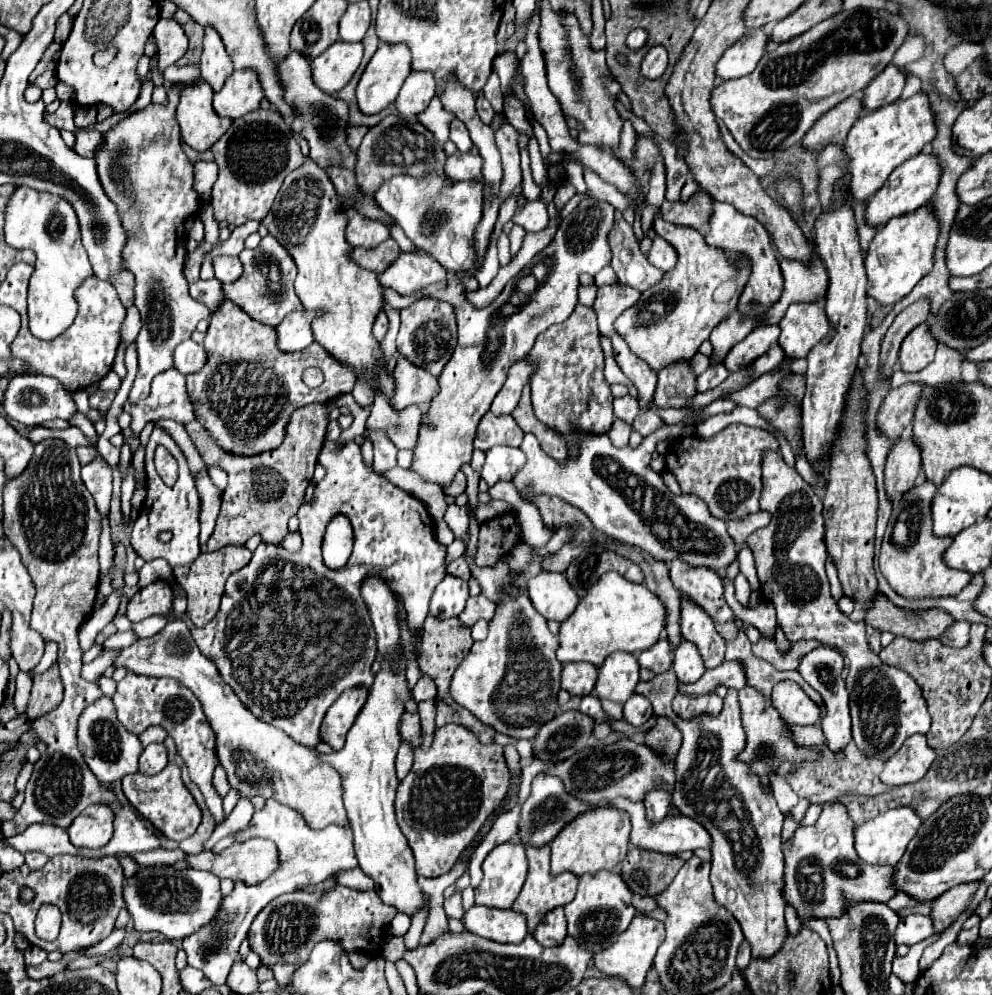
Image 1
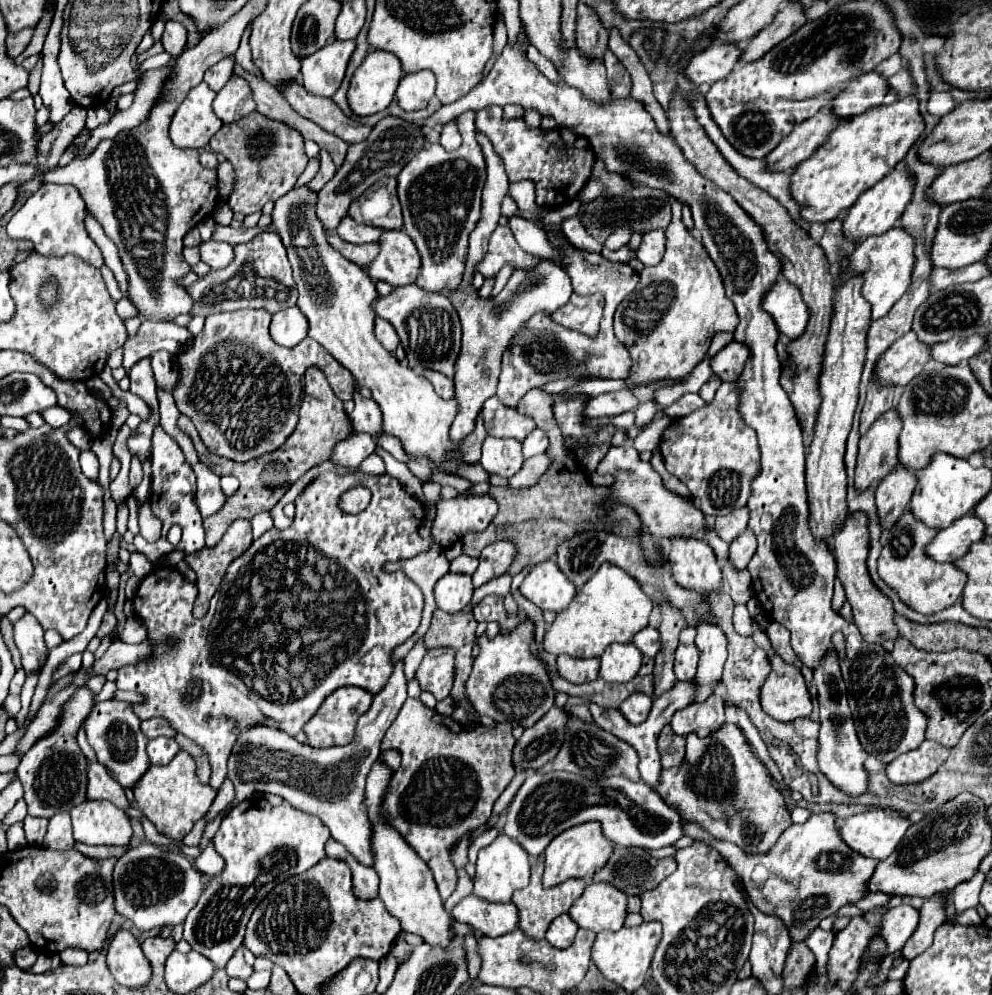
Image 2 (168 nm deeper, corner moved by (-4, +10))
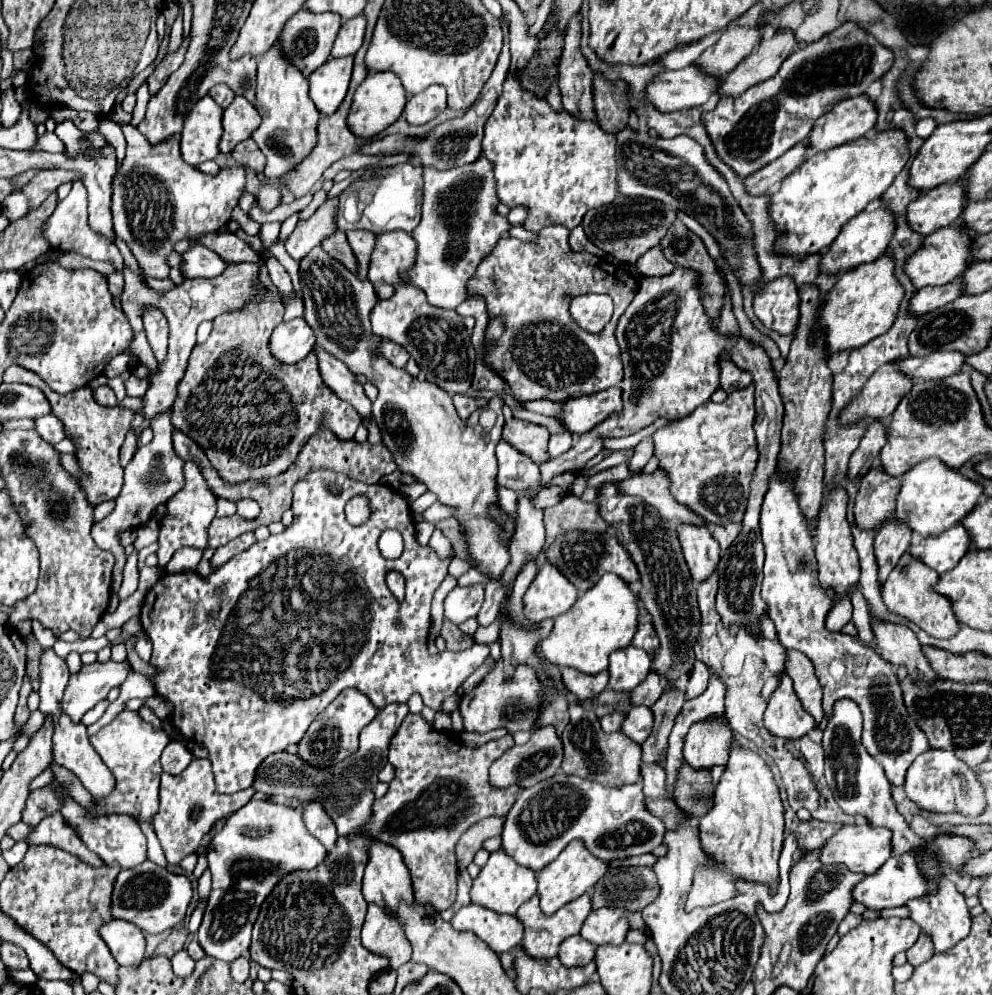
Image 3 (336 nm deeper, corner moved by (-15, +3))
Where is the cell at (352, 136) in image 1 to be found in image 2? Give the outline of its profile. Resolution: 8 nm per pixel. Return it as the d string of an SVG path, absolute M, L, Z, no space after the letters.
M320 150L320 168L316 176L307 184L312 191L319 192L322 187L334 176L336 166L329 152Z

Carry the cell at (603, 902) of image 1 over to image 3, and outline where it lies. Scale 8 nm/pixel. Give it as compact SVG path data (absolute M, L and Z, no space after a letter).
M599 908L587 916L581 928L581 938L585 938L595 946L601 944L615 946L615 944L623 944L627 930L629 924L627 924L625 908Z

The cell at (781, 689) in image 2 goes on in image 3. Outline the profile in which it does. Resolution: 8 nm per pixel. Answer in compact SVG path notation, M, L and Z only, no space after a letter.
M783 676L777 690L771 694L763 726L769 730L769 734L787 740L797 740L815 728L815 720L799 704L789 676Z

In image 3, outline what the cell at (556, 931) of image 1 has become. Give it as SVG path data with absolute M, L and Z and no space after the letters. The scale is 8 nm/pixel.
M571 936L567 940L561 942L561 948L559 948L559 960L565 968L571 968L571 966L583 966L583 964L589 964L595 956L595 944L583 940L581 936Z

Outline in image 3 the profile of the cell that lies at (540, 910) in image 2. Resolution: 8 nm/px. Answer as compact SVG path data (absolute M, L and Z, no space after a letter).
M583 894L581 898L577 898L577 900L569 902L569 904L565 904L563 908L559 908L559 910L555 912L555 916L545 918L545 914L543 914L541 908L539 908L539 898L533 896L533 898L531 898L527 904L523 904L523 906L517 910L517 914L515 914L515 916L523 922L523 926L525 926L525 936L523 936L523 942L521 942L523 950L527 952L527 956L531 956L531 958L535 958L535 960L555 958L555 956L557 956L557 950L559 950L559 944L561 944L565 938L579 934L579 930L581 930L585 918L589 916L589 912L591 912L591 900L589 900L589 894Z

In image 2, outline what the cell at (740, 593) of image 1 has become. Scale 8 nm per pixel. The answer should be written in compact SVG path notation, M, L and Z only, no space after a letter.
M736 605L734 607L734 627L742 633L742 635L752 635L752 627L750 627L750 615L748 615L748 609L746 605Z

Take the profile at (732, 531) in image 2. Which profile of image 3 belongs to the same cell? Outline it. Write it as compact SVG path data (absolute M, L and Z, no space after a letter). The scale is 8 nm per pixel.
M727 524L727 526L711 526L711 536L719 542L721 550L727 550L729 544L735 540L735 536L739 534L741 524Z

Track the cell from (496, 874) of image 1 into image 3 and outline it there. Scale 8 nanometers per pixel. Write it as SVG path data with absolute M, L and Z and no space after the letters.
M497 850L489 856L487 864L481 868L479 876L473 880L471 888L471 902L481 904L497 914L515 914L521 904L525 904L533 894L537 892L537 878L535 872L529 868L519 866L511 856L507 856L503 850Z

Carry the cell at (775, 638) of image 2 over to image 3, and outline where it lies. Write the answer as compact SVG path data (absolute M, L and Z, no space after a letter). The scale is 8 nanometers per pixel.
M787 650L789 658L787 658L787 676L793 680L793 688L795 694L799 696L803 708L815 718L815 724L819 726L823 720L823 708L821 708L821 684L817 682L815 670L811 660L807 660L807 656L803 656L797 650Z

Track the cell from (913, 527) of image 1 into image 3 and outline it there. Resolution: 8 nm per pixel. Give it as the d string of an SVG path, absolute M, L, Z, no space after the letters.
M907 552L889 574L881 594L889 612L907 618L909 622L917 624L921 630L925 630L933 638L949 640L951 636L955 636L955 632L959 632L959 622L955 620L951 602L945 596L939 596L937 592L931 590L937 584L937 580L939 580L937 572L933 572L931 568L927 568Z

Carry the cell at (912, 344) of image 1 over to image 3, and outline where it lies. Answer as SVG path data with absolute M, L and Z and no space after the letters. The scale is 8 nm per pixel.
M893 362L883 364L863 386L863 390L841 410L843 426L855 424L861 418L885 420L893 414L899 400L911 390L913 380L897 370Z

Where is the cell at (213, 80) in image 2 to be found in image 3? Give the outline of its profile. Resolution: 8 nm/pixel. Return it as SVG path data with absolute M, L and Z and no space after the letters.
M217 84L217 86L213 86L211 90L209 90L209 94L211 94L211 98L221 106L221 108L227 108L231 102L233 102L233 98L235 98L235 94L229 90L229 86L225 86L225 84Z

